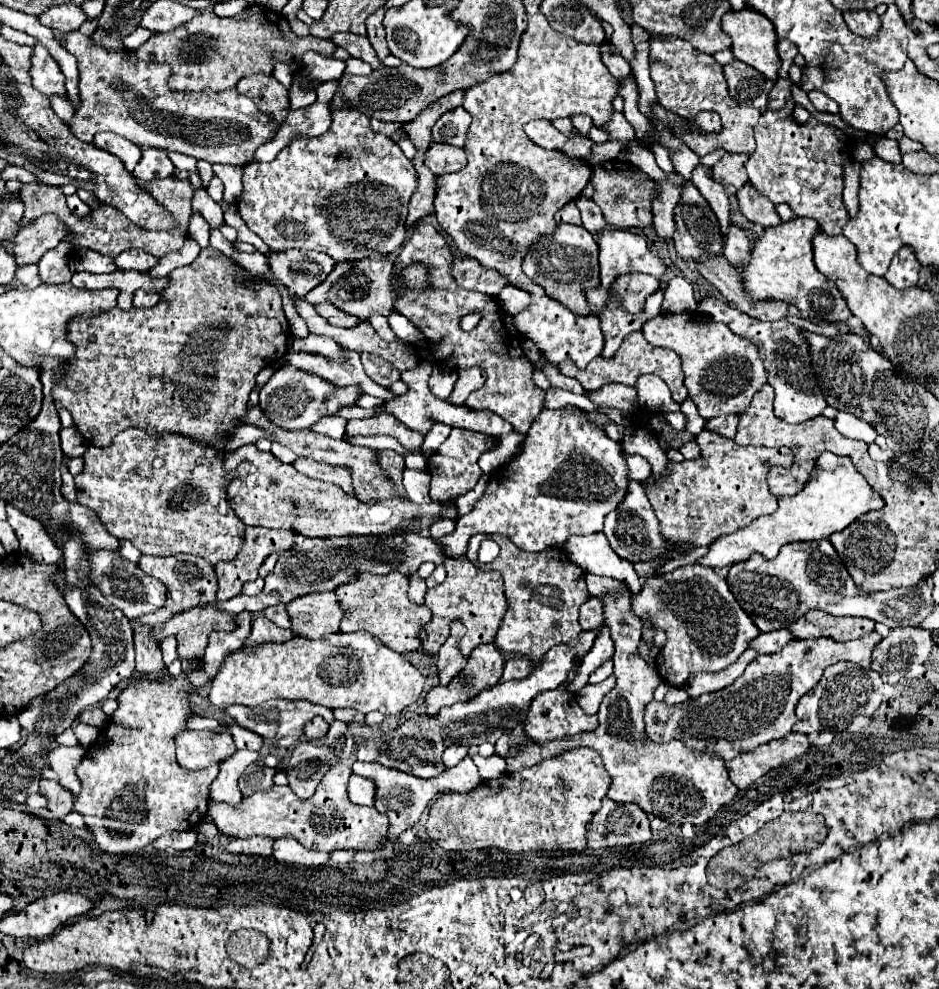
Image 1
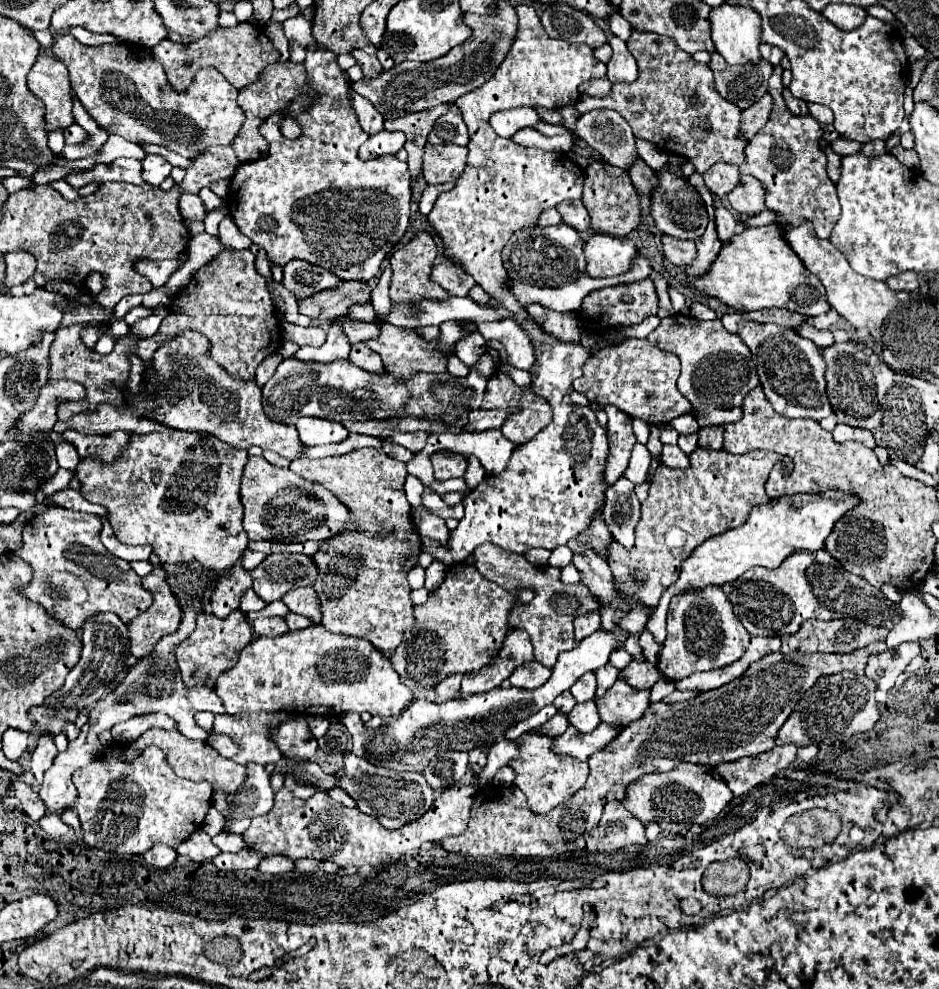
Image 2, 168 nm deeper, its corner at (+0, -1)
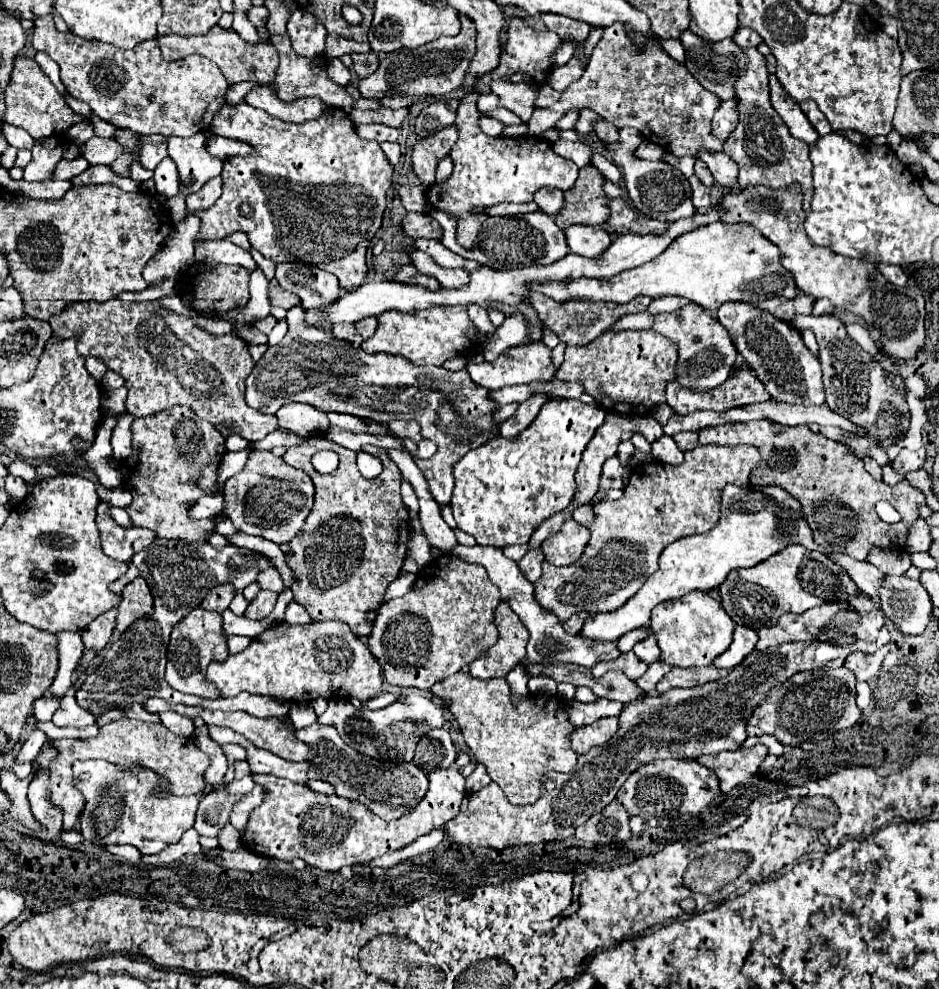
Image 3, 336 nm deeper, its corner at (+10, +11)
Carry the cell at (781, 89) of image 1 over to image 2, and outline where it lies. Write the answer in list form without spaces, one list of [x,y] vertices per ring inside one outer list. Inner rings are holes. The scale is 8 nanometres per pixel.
[[[765,94],[759,102],[755,102],[755,106],[743,110],[743,126],[741,126],[743,138],[747,138],[747,140],[753,138],[765,126],[771,106],[773,106],[773,100],[769,94]]]

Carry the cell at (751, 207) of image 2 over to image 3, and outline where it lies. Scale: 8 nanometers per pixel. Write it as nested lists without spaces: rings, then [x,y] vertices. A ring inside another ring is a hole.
[[[699,154],[699,158],[709,166],[715,182],[719,186],[725,188],[737,188],[737,174],[739,174],[739,166],[733,158],[729,158],[727,154]]]

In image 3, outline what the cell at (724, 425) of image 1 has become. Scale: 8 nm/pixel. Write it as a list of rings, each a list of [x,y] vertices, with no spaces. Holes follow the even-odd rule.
[[[681,432],[681,434],[675,434],[673,440],[677,442],[677,446],[681,446],[683,452],[687,452],[699,444],[699,432]]]

